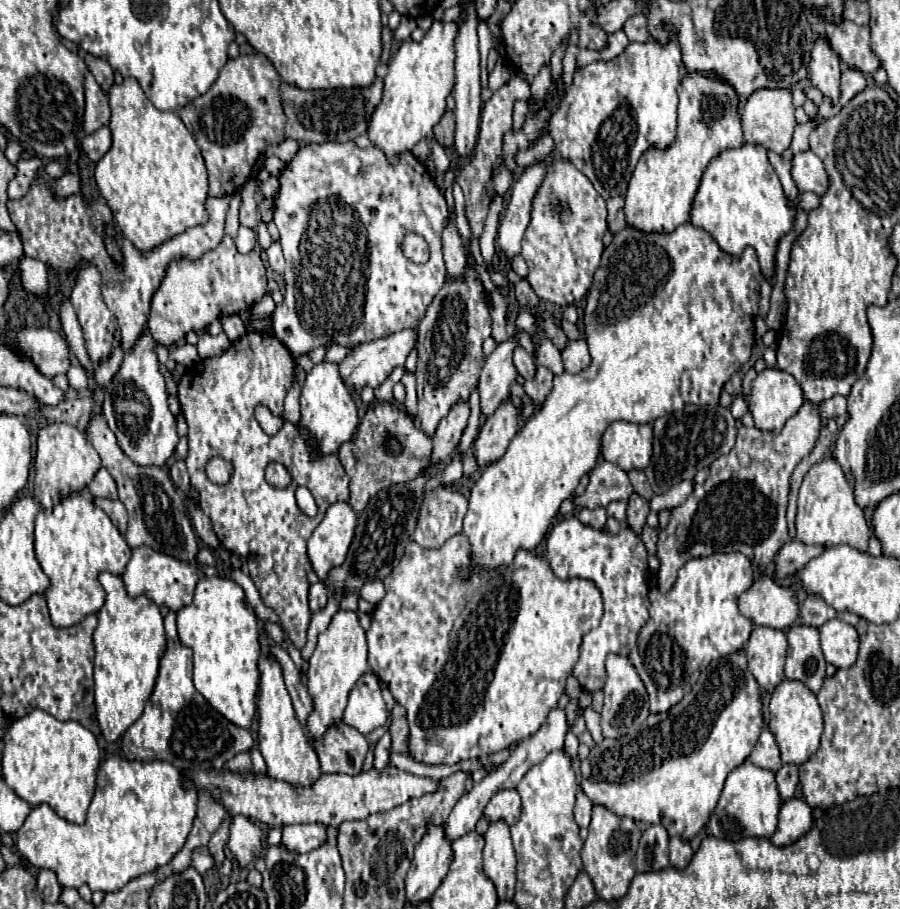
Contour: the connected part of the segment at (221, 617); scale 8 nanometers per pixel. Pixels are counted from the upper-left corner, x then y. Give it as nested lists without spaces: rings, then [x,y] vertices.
[[[202,577],[192,603],[178,611],[178,637],[194,653],[196,691],[230,723],[250,729],[260,681],[260,645],[256,615],[244,605],[242,587],[228,577]]]

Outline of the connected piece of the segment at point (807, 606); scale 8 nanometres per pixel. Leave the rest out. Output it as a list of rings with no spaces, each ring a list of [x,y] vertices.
[[[806,597],[804,603],[800,605],[800,621],[806,627],[818,629],[834,617],[836,617],[836,611],[828,609],[828,605],[824,605],[824,601],[820,601],[820,597]]]

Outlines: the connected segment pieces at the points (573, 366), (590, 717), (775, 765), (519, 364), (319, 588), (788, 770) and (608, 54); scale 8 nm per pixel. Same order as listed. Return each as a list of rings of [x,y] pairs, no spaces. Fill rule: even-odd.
[[[584,339],[580,341],[570,341],[568,347],[562,353],[562,361],[564,361],[564,369],[568,373],[580,373],[584,369],[590,367],[590,353],[588,353],[588,345]]]
[[[588,707],[588,709],[584,711],[584,717],[586,717],[586,727],[588,727],[594,743],[600,743],[600,741],[604,739],[602,733],[600,733],[600,715]]]
[[[764,729],[762,735],[758,737],[758,743],[756,743],[754,751],[750,753],[750,761],[752,761],[756,767],[770,769],[770,771],[774,771],[774,773],[782,767],[778,745],[776,745],[776,741],[774,741],[774,735],[772,735],[768,729]]]
[[[518,345],[518,347],[514,349],[514,357],[512,357],[512,359],[514,359],[514,367],[516,367],[516,371],[522,375],[525,380],[534,378],[537,366],[534,365],[534,357],[530,357],[530,355],[524,351],[524,347]]]
[[[320,581],[314,583],[314,585],[310,585],[310,595],[308,595],[308,599],[310,599],[310,609],[312,609],[312,613],[324,609],[326,603],[328,603],[328,589],[326,589],[326,585],[320,583]]]
[[[784,765],[776,773],[776,783],[778,783],[780,801],[792,799],[794,791],[796,791],[796,785],[798,785],[798,767],[796,765]]]
[[[622,29],[610,35],[607,47],[601,51],[601,60],[609,61],[619,56],[629,43],[630,41]]]

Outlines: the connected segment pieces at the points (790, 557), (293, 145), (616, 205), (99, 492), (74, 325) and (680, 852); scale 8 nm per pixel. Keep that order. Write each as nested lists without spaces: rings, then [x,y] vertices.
[[[790,539],[788,543],[784,543],[774,559],[774,577],[776,579],[784,579],[792,573],[796,573],[798,569],[802,569],[810,559],[818,557],[824,551],[824,547],[816,547],[816,545],[804,545],[796,539]]]
[[[286,139],[286,141],[282,141],[282,143],[276,143],[276,145],[272,145],[270,147],[270,151],[284,163],[284,165],[288,165],[290,163],[290,159],[296,155],[296,151],[298,151],[298,143],[296,141],[292,141],[292,139]]]
[[[624,197],[608,199],[608,229],[610,229],[610,233],[618,233],[626,227],[622,207],[624,207]]]
[[[100,467],[100,471],[96,473],[96,477],[92,479],[92,483],[88,485],[92,497],[108,497],[108,499],[118,499],[118,491],[116,491],[116,483],[112,479],[112,475]]]
[[[68,299],[62,301],[60,305],[60,319],[62,319],[62,331],[66,335],[66,341],[68,341],[68,347],[72,353],[76,353],[78,361],[82,363],[82,367],[88,367],[88,369],[94,369],[92,363],[88,361],[88,353],[86,353],[86,347],[84,347],[84,337],[82,337],[82,329],[76,321],[76,315],[74,315],[74,309],[70,305]]]
[[[680,837],[670,839],[670,865],[674,869],[684,869],[692,859],[692,849],[690,843],[680,841]]]

